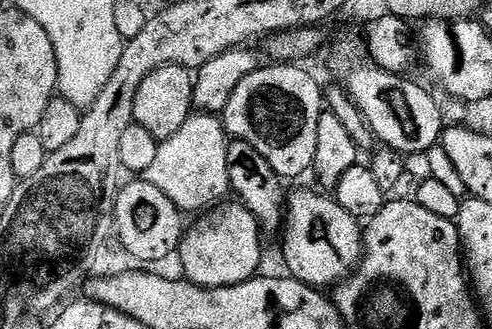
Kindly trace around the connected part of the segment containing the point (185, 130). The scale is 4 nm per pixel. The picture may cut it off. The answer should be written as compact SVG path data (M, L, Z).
M207 112L192 114L179 132L159 145L155 163L148 172L148 180L185 213L213 207L231 191L227 156L229 143L223 121L219 117Z

